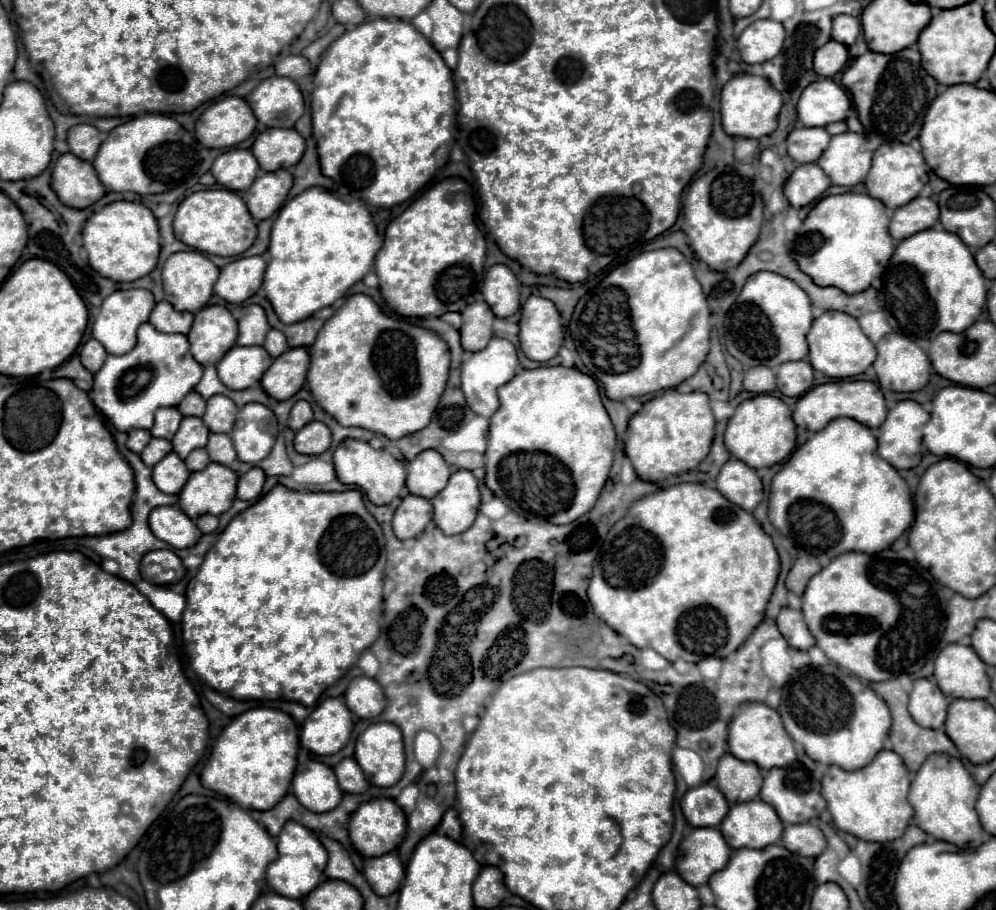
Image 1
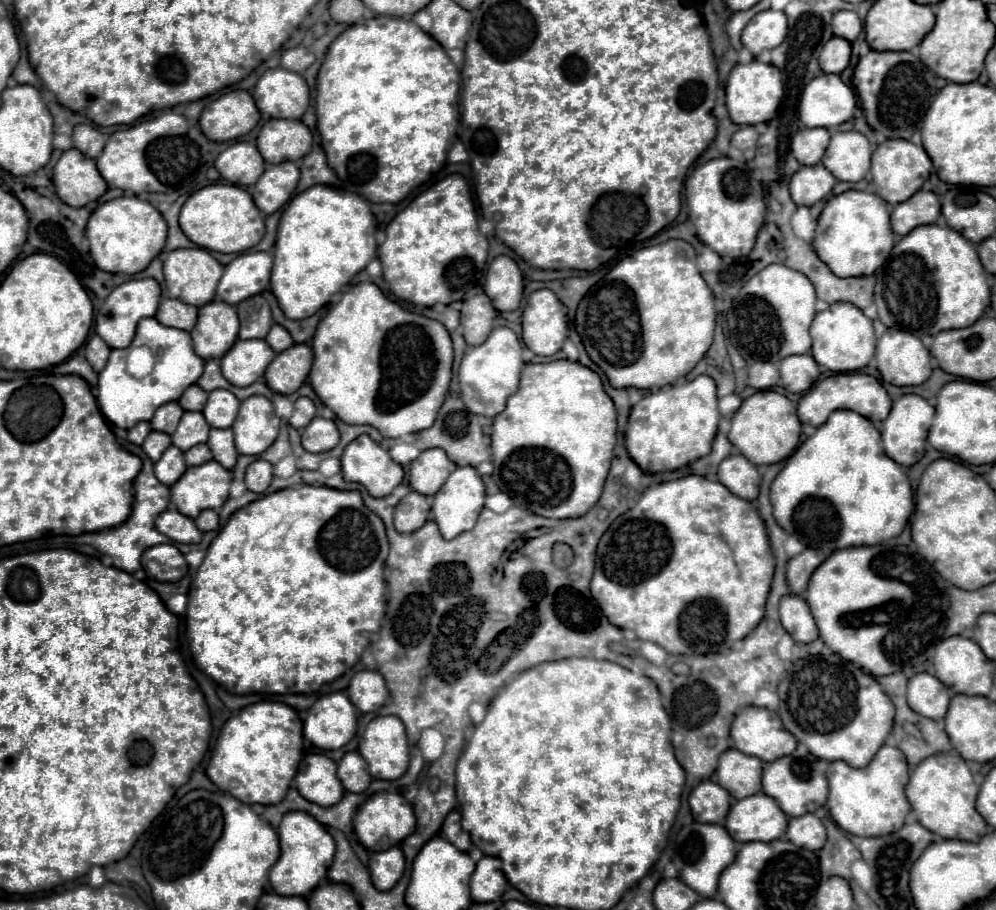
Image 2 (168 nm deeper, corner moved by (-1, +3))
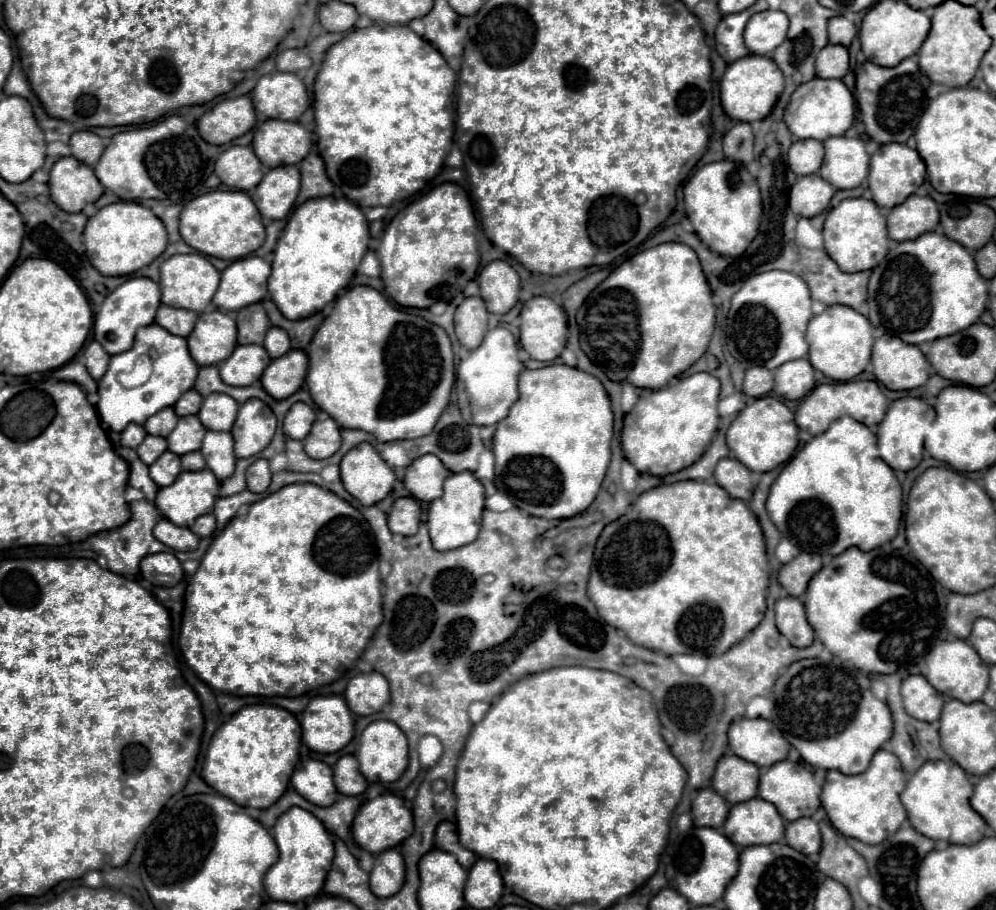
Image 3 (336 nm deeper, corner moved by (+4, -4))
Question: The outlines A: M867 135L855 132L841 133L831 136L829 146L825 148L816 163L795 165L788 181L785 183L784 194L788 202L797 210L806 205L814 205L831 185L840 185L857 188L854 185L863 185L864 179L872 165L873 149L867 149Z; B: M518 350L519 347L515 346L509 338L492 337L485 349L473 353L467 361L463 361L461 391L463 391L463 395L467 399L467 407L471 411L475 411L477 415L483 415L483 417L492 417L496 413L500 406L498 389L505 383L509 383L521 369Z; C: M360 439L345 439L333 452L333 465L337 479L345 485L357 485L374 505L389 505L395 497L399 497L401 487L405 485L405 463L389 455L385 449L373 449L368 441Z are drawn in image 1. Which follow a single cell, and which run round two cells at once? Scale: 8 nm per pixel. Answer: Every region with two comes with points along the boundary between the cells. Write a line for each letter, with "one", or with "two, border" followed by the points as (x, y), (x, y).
A: two, border (817, 162), (816, 164), (832, 183)
B: one
C: one

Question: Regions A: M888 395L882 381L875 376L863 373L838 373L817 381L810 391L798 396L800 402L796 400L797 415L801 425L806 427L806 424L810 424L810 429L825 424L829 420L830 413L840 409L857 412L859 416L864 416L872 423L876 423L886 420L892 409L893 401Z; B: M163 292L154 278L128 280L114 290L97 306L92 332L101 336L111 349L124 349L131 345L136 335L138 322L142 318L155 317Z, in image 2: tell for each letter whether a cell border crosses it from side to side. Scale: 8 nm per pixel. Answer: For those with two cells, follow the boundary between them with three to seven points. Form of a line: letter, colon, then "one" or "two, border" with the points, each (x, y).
A: one
B: one

